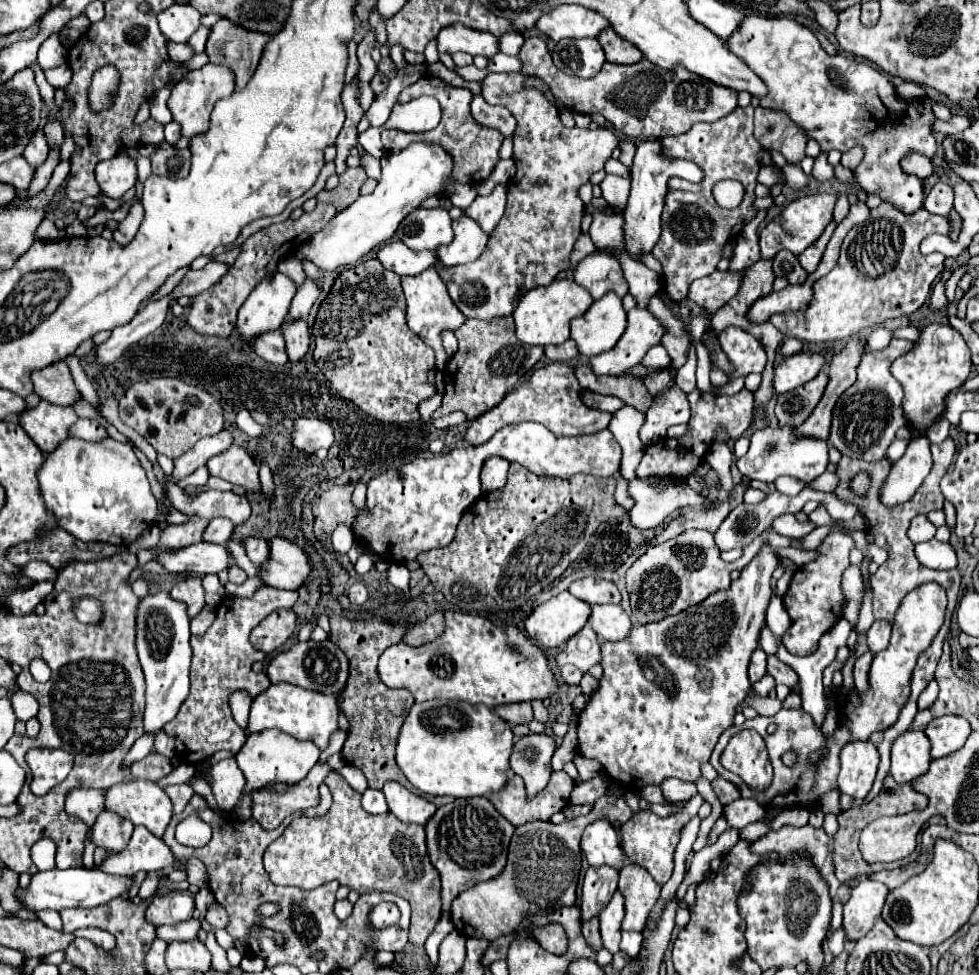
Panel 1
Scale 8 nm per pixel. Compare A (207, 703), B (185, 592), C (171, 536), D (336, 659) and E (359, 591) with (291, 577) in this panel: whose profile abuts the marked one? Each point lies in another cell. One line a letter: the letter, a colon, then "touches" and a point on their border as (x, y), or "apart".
A: touches (280, 588)
B: apart
C: apart
D: apart
E: apart

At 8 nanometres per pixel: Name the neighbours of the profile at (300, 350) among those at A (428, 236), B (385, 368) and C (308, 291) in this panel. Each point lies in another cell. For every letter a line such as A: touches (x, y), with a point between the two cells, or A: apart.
A: apart
B: touches (312, 339)
C: touches (294, 320)

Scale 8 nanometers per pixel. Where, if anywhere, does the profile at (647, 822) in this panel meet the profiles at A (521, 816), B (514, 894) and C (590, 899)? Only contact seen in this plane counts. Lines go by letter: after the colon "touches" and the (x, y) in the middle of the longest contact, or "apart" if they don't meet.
A: apart
B: touches (627, 819)
C: apart

